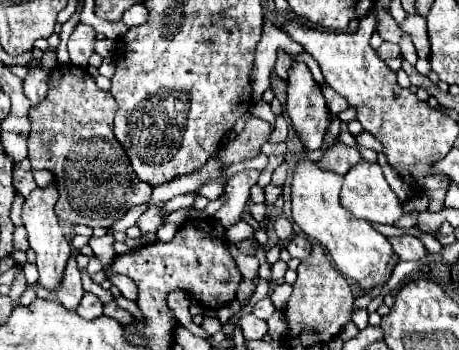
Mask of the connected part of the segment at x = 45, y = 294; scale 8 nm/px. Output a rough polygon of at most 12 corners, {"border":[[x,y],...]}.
{"border":[[69,260],[59,290],[35,284],[37,296],[75,310],[85,294],[75,260]]}

